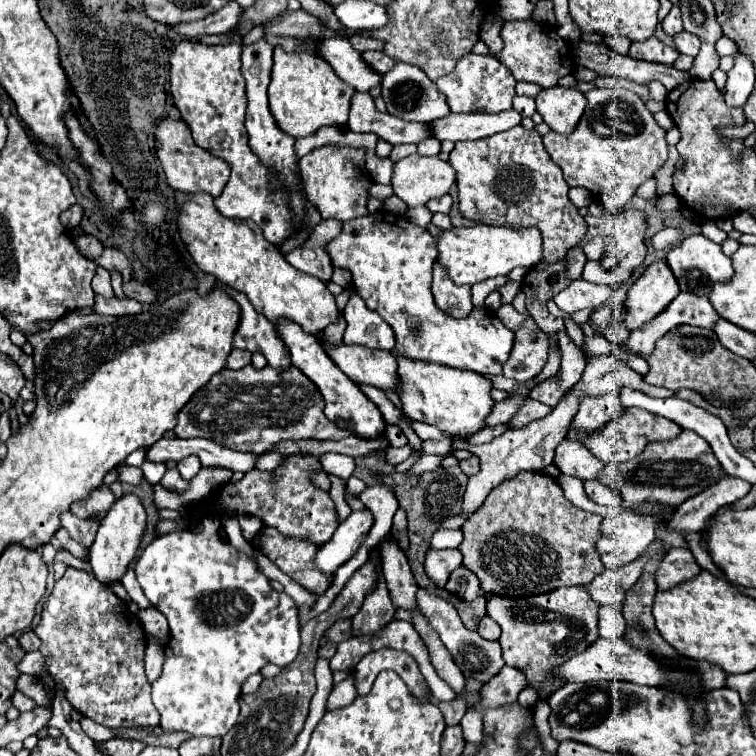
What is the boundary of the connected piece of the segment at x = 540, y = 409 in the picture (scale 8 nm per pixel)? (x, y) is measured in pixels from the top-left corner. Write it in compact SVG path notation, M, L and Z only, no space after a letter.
M527 399L527 401L523 403L521 411L509 421L509 425L511 425L511 429L515 429L515 427L523 427L523 425L535 421L535 419L547 417L547 415L551 413L551 409L553 409L553 407L549 407L549 405L545 405L545 403L539 403L539 401Z

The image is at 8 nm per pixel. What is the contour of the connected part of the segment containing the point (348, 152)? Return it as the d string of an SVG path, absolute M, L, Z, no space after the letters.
M325 145L301 157L299 167L301 167L301 177L305 183L307 197L309 201L317 205L323 219L347 221L347 219L367 215L365 205L367 205L369 187L373 185L373 181L365 171L365 151L363 149Z

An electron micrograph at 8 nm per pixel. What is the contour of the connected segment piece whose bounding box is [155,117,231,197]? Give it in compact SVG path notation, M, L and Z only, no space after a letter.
M171 117L163 119L157 129L155 129L155 149L157 149L157 157L163 165L163 171L167 175L167 181L173 189L183 191L183 193L209 193L213 197L219 197L231 171L227 167L227 163L223 163L223 159L211 155L209 151L203 151L191 137L191 129L187 127L187 123L183 123L181 119L175 121Z

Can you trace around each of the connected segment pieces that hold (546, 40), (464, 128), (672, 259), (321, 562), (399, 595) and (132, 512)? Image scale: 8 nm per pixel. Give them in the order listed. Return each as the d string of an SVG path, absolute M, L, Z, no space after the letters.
M531 19L527 21L507 21L501 29L501 39L505 43L497 59L507 65L517 81L537 83L539 87L555 87L557 81L575 71L573 45L557 35L555 27L545 27Z
M511 109L505 113L489 115L489 113L465 113L465 115L447 115L445 119L437 119L431 123L433 137L443 141L475 141L483 137L491 137L495 133L507 131L511 127L521 125L521 115Z
M703 235L685 237L679 247L675 247L673 251L667 253L667 263L677 277L681 291L705 295L705 297L709 297L711 287L717 281L729 281L729 279L733 279L733 273L735 273L733 267L731 267L731 259L721 251L721 245L713 243L711 239L707 239Z
M353 511L335 531L335 535L323 543L315 555L315 565L329 577L347 563L359 547L365 543L367 533L373 525L373 515L369 511Z
M385 537L379 543L379 551L383 559L383 575L387 579L387 587L395 609L415 609L417 583L411 575L405 553L399 549L399 543L395 543L395 539Z
M129 493L129 495L123 495L121 499L117 499L113 503L113 507L109 509L109 513L101 519L101 525L99 525L99 531L97 531L95 543L91 545L89 555L91 555L91 567L95 571L95 577L103 585L107 585L113 579L121 579L121 575L133 561L141 535L143 535L143 529L145 529L145 517L147 515L145 515L145 509L143 509L139 497Z

